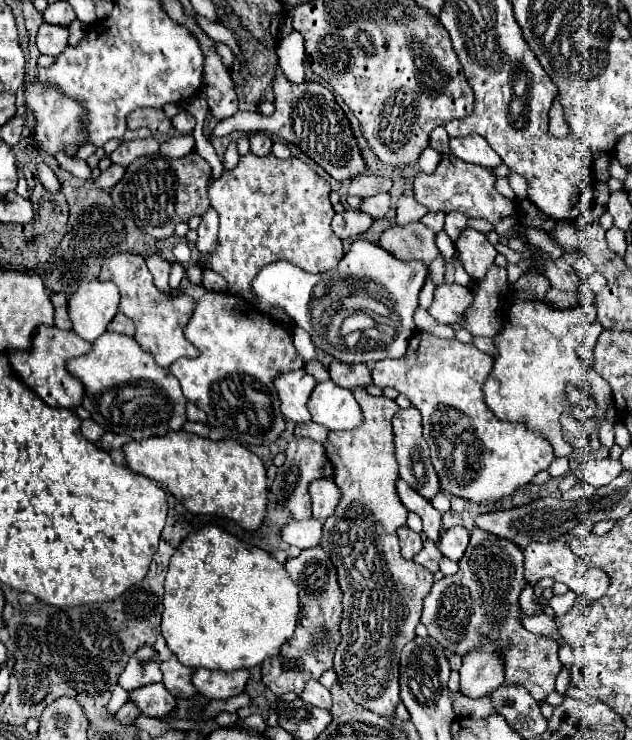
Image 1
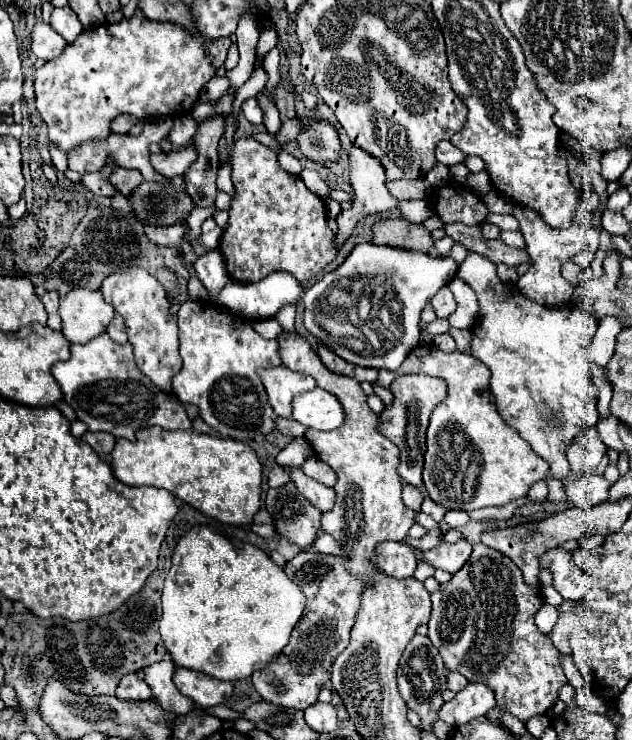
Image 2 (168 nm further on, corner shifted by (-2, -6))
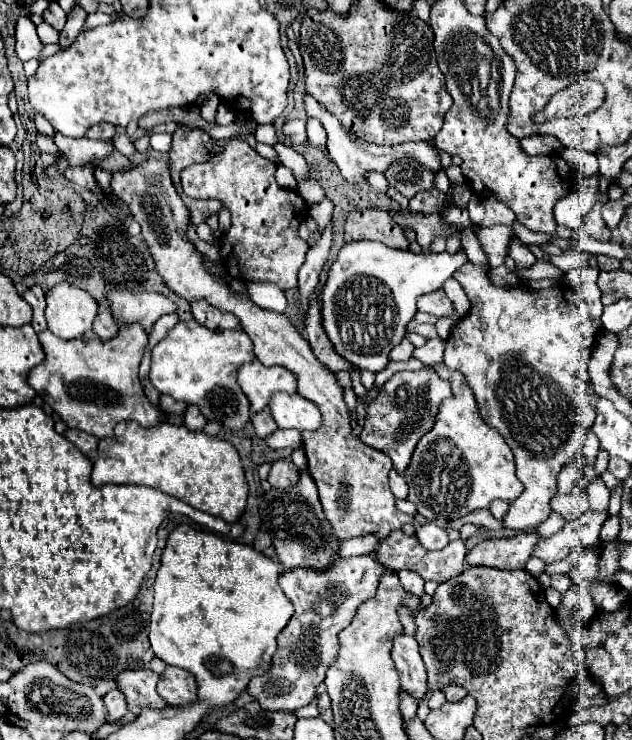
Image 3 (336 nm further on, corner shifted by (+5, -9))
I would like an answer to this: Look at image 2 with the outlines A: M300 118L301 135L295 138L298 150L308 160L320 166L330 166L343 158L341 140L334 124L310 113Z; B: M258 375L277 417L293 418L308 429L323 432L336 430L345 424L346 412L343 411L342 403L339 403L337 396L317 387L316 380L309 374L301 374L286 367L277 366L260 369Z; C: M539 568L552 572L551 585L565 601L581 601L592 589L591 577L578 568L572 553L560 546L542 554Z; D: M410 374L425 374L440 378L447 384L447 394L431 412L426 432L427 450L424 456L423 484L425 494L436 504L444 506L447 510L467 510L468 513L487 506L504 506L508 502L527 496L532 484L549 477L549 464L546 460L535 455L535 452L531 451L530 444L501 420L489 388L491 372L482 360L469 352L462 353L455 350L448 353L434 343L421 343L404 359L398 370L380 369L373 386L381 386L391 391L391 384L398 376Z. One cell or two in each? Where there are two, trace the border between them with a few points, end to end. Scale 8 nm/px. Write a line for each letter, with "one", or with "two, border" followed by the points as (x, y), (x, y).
A: one
B: two, border (317, 387), (298, 394), (292, 400), (292, 417)
C: one
D: one

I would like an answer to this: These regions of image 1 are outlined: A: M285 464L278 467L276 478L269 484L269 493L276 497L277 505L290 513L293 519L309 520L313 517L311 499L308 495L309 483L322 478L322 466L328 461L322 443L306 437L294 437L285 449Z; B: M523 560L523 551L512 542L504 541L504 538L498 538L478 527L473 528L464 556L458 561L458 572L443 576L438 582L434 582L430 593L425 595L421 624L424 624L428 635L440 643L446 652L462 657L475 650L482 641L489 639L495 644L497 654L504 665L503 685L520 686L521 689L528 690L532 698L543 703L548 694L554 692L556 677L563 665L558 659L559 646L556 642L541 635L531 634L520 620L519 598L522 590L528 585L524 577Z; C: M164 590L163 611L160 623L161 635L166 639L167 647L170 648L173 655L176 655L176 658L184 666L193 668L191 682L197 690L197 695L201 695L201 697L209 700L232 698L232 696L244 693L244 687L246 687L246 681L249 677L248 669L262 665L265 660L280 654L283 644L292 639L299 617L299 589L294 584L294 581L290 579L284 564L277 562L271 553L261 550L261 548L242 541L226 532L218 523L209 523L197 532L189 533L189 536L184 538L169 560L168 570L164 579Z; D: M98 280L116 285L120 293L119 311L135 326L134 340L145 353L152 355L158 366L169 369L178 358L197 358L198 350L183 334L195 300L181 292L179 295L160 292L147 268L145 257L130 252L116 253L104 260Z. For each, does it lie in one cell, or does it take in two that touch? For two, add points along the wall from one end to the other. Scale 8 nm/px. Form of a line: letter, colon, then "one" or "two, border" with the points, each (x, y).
A: one
B: one
C: two, border (193, 669), (198, 667), (220, 669), (223, 671), (247, 669)
D: one

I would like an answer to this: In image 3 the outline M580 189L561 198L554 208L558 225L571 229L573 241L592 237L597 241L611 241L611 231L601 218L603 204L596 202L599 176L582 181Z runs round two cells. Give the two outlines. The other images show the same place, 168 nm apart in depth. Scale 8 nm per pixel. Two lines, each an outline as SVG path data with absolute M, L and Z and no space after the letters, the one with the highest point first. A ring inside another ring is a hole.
M594 175L582 181L580 189L571 191L561 198L554 208L554 218L558 225L571 229L573 241L587 237L583 216L596 203L599 188L599 176Z
M596 202L591 206L590 211L583 216L583 223L588 237L592 237L597 241L611 241L611 231L605 225L603 218L601 218L601 211L603 204Z

